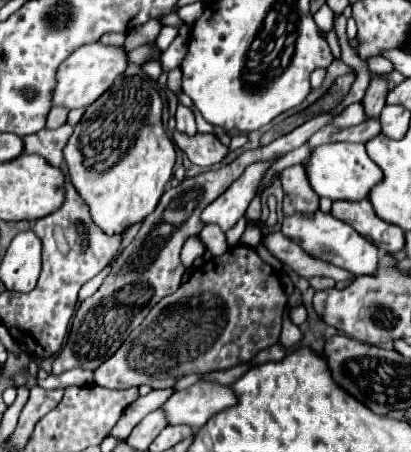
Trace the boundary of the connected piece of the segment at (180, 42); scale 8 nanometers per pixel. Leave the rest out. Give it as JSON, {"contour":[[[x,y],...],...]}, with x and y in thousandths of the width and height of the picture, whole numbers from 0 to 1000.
{"contour":[[[428,82],[428,86],[418,91],[418,100],[414,100],[404,113],[394,113],[394,122],[389,122],[394,157],[418,157],[418,153],[438,148],[448,122],[453,122],[453,86]]]}

